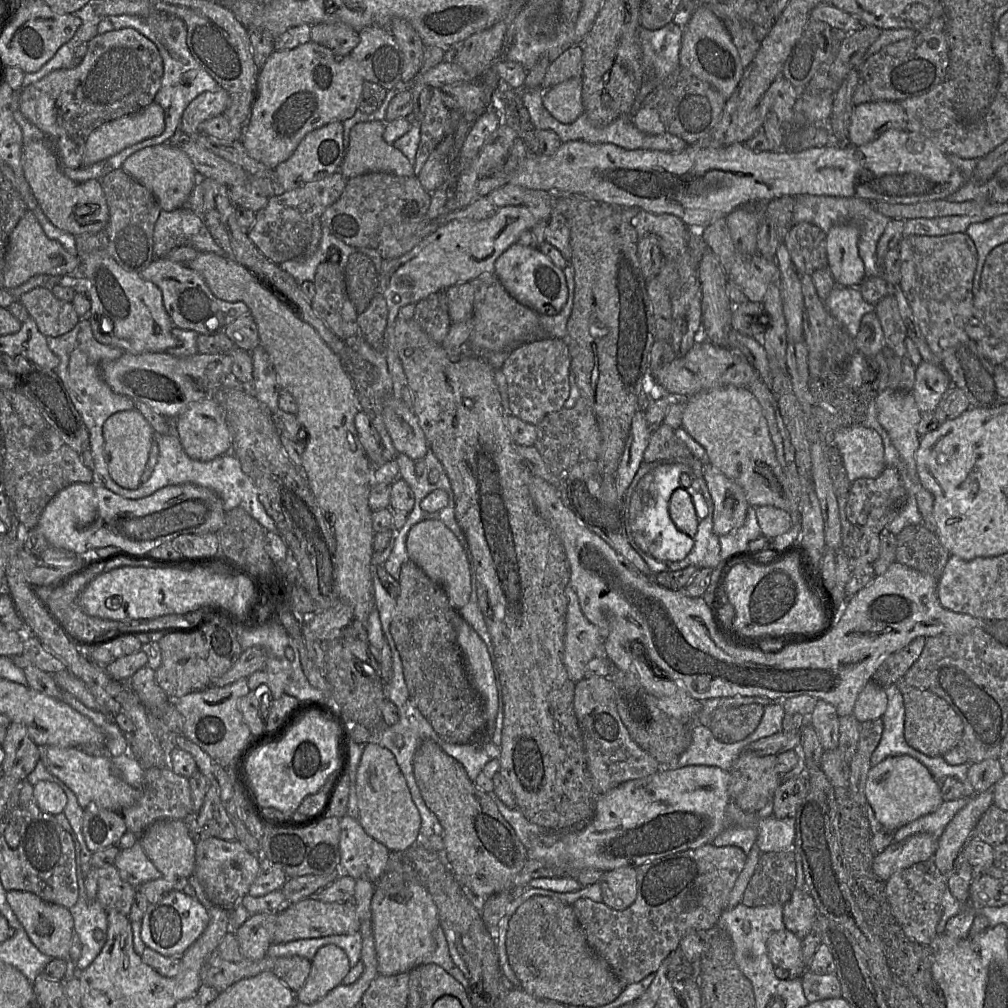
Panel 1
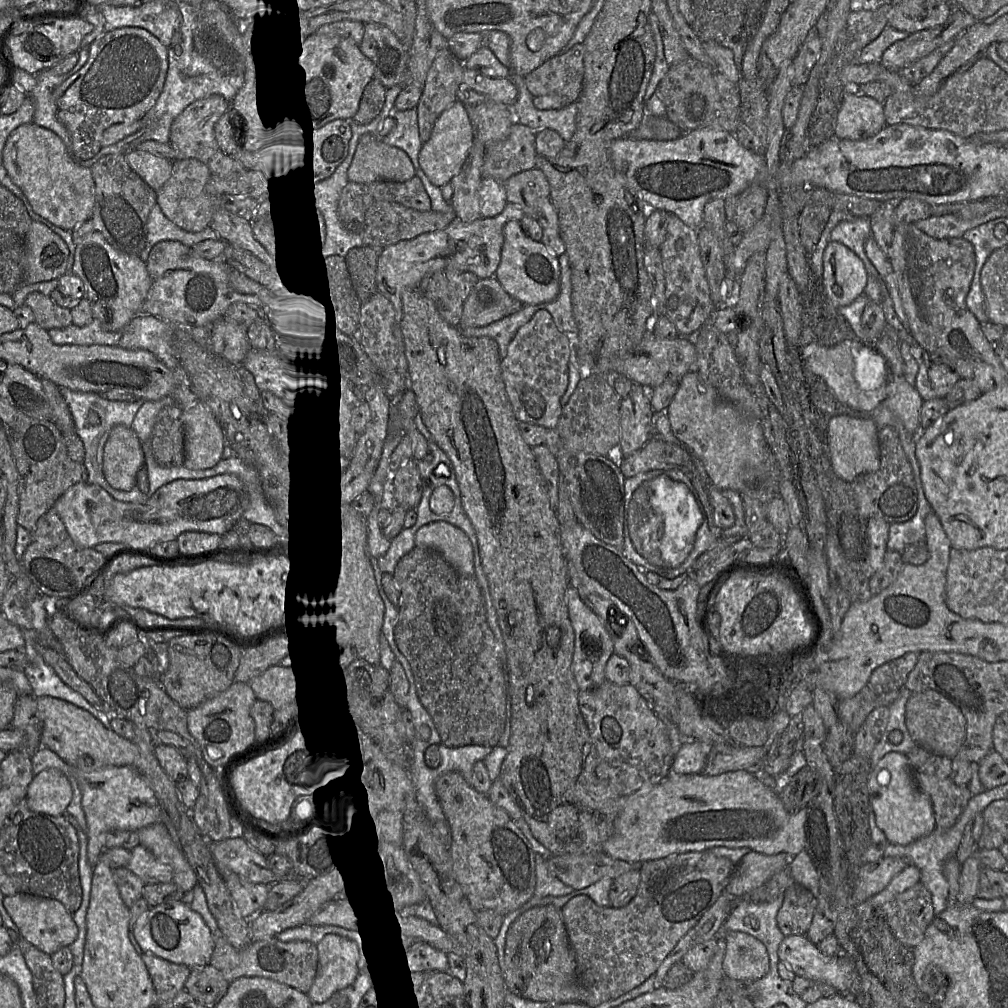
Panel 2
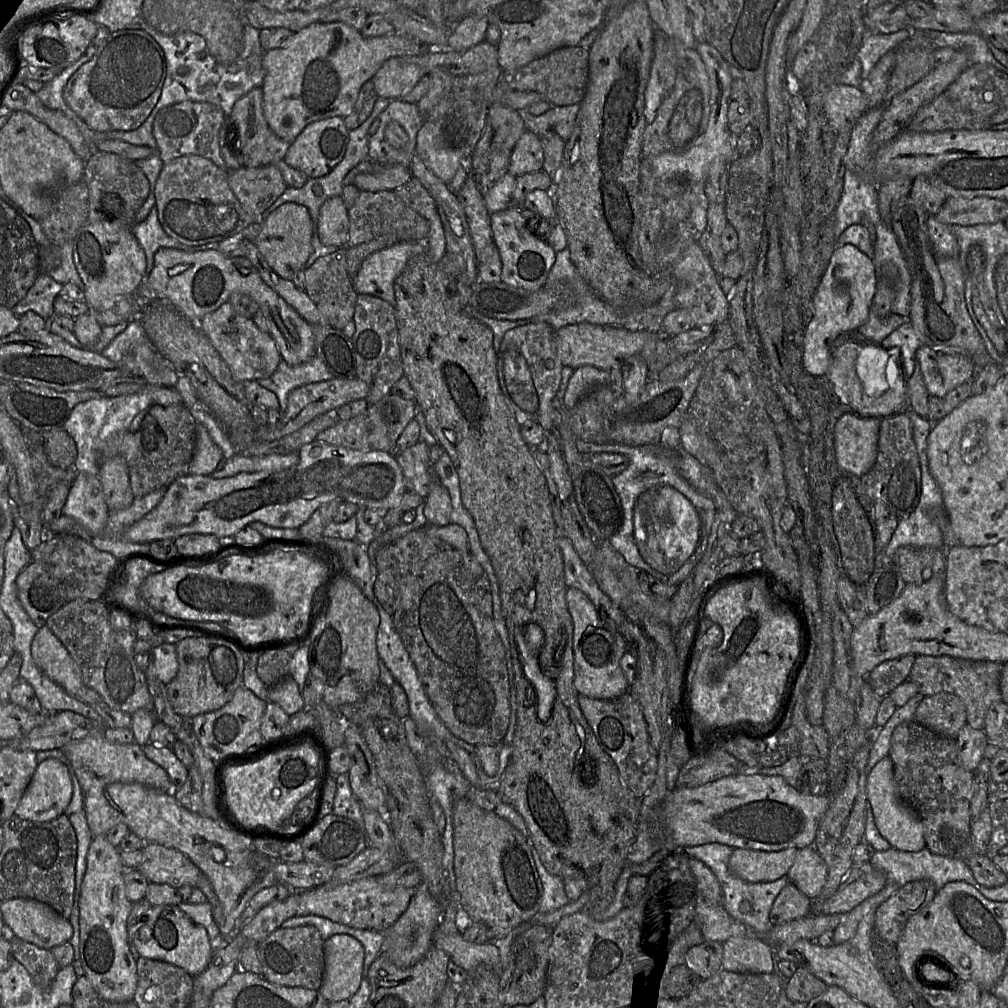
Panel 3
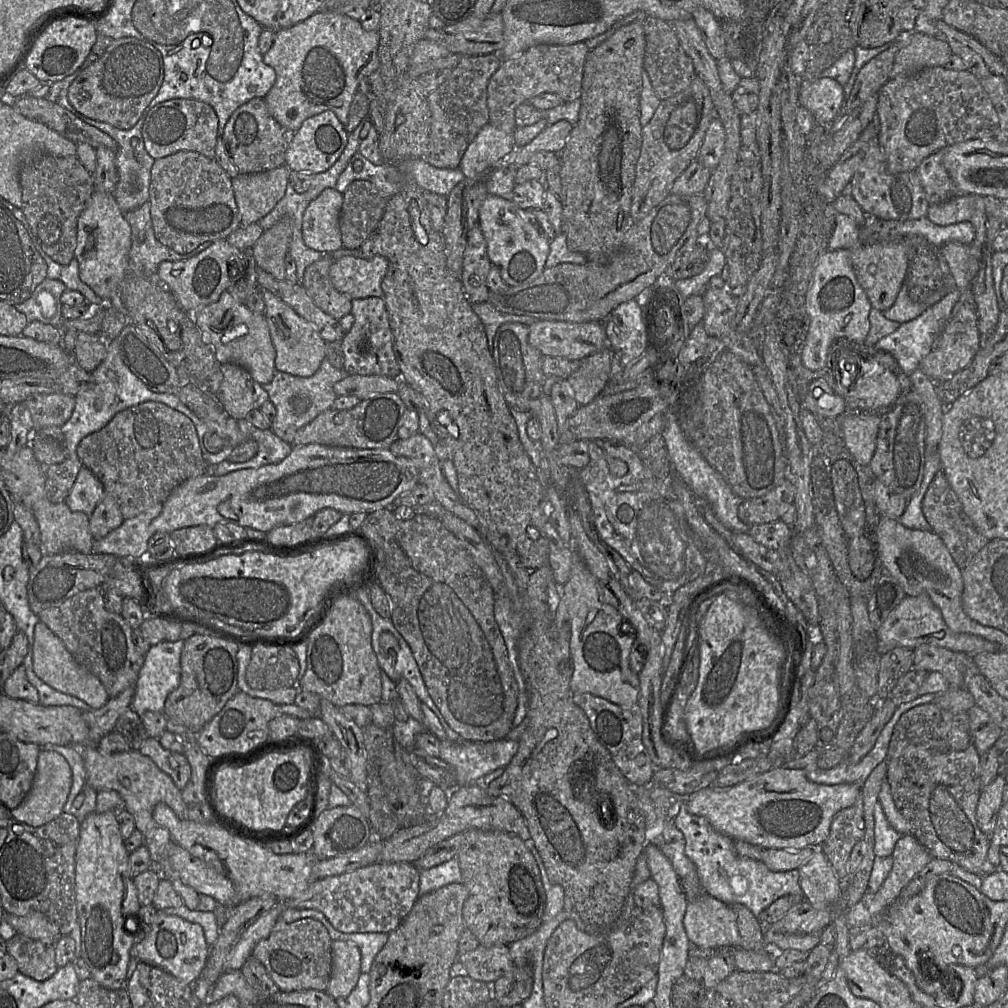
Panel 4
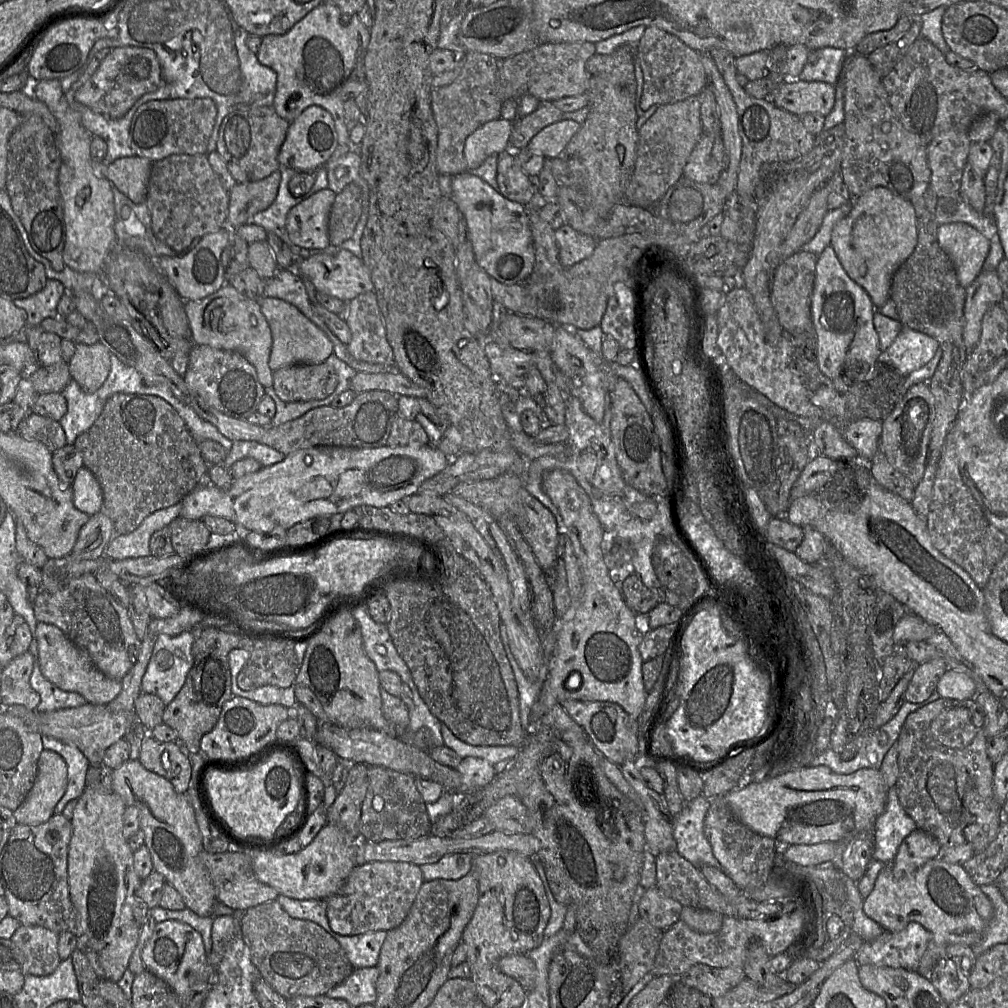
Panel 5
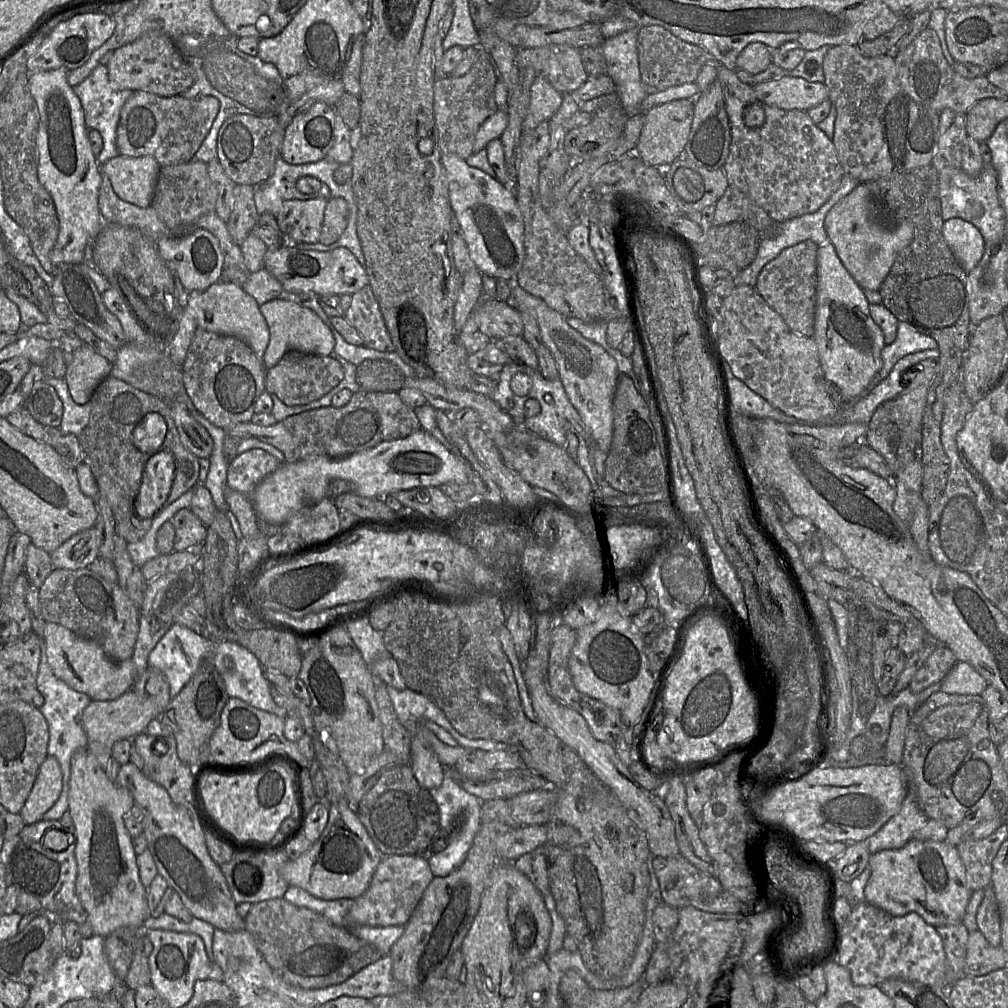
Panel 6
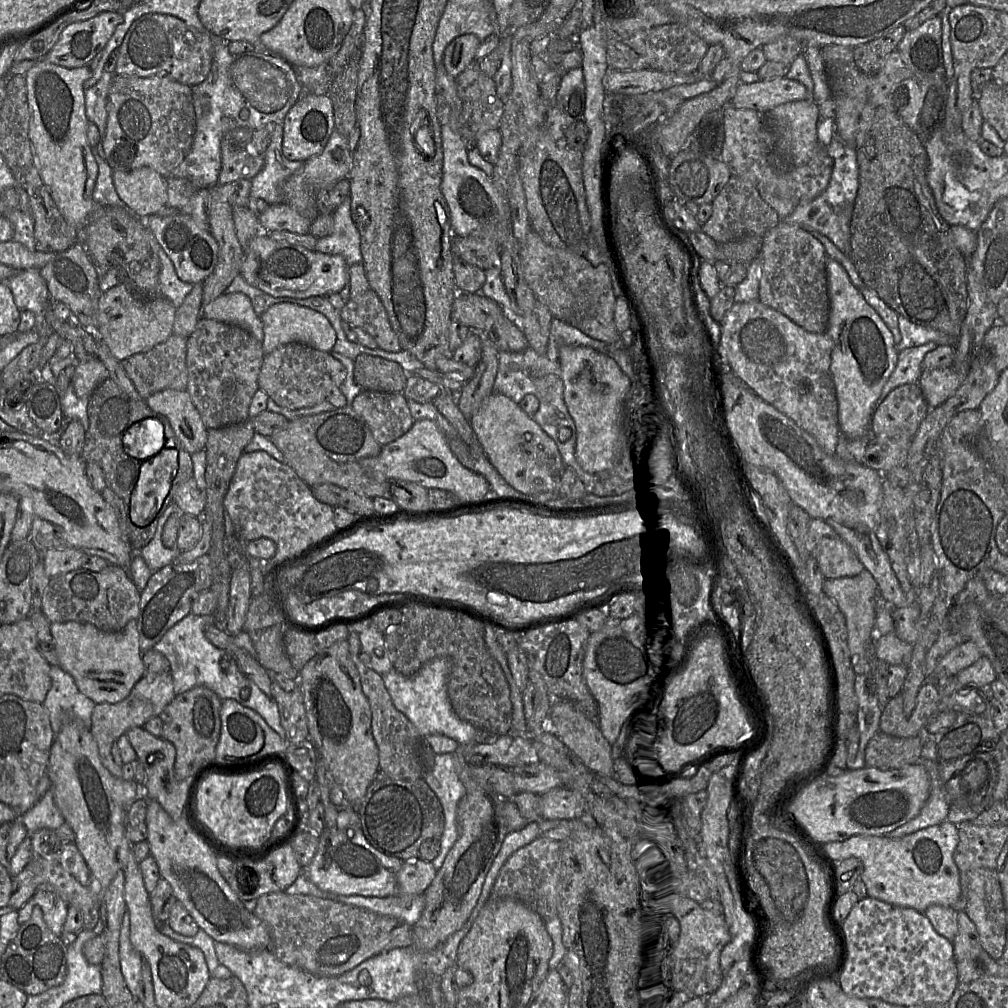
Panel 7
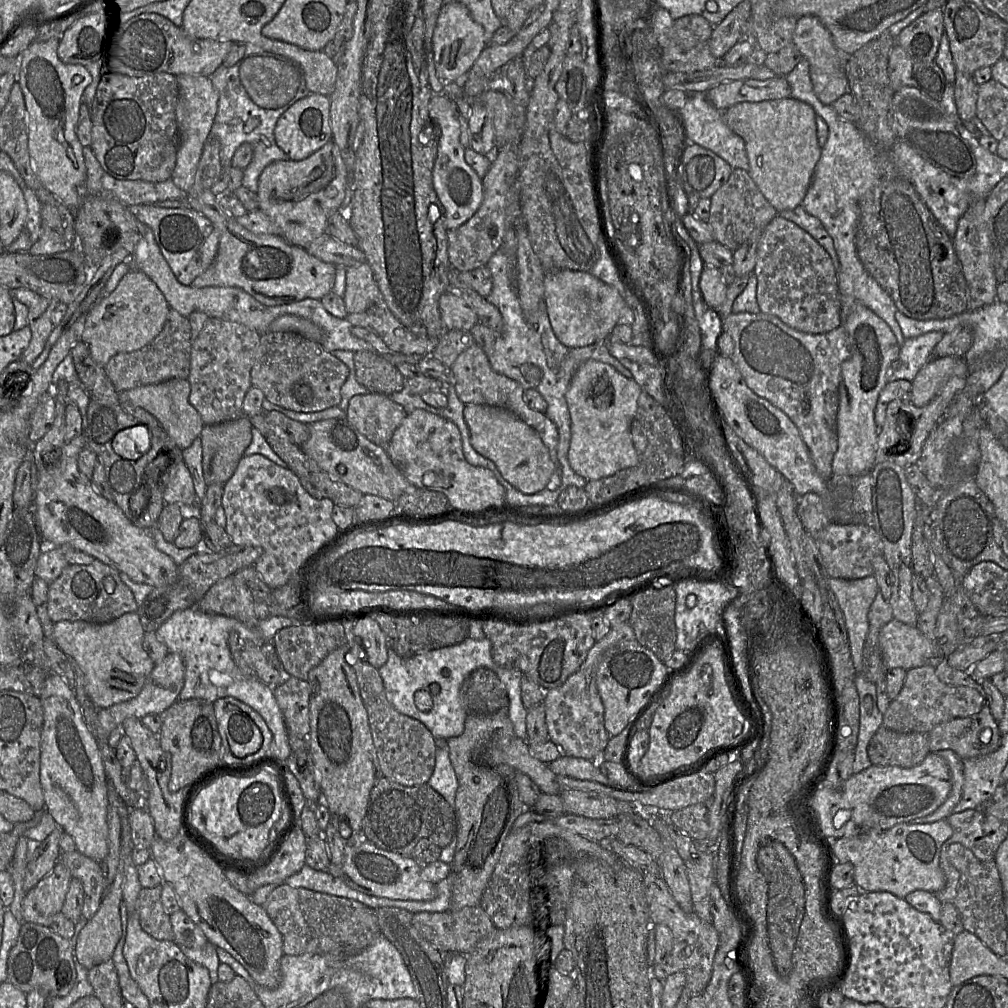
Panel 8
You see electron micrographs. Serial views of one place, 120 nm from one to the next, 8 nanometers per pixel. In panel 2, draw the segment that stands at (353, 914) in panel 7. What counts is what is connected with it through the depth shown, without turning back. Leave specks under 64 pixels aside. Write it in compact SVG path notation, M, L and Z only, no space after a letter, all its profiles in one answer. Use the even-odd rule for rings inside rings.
M219 935L215 938L210 965L218 969L229 983L243 976L265 977L307 994L317 974L318 948L308 941L283 942L275 936L266 940L252 941L246 948L238 950Z

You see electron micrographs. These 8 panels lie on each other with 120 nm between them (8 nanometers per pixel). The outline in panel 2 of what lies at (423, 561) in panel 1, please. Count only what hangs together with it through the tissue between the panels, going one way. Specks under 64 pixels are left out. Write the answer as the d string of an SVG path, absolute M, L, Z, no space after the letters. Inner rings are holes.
M434 521L421 526L414 537L415 546L432 548L463 577L475 576L472 544L460 528Z

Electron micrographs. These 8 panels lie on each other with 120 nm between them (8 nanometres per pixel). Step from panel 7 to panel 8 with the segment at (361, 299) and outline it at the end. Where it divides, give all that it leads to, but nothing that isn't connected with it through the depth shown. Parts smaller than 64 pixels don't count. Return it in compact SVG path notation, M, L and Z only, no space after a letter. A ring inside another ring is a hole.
M383 299L360 313L348 314L352 326L375 332L393 351L402 354L430 355L439 338L421 337L409 331L390 311Z

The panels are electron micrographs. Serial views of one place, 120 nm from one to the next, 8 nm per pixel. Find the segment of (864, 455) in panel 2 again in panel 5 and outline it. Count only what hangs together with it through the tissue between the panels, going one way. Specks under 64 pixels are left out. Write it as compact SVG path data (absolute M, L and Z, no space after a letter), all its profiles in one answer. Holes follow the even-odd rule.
M870 418L854 419L840 426L843 437L857 451L862 461L870 461L878 452L882 421Z

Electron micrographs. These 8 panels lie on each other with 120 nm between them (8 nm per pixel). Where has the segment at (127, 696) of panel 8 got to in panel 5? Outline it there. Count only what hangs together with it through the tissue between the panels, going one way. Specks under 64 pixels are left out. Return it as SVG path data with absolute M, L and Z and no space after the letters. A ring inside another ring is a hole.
M38 622L36 631L40 670L48 681L61 690L79 693L87 703L94 705L107 705L118 696L122 689L121 681L103 674L88 652L74 644L60 628Z

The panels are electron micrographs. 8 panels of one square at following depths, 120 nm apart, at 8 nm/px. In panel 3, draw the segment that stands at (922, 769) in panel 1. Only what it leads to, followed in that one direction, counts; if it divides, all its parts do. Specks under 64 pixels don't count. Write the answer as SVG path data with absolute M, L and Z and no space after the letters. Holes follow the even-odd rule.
M889 756L880 760L868 774L867 799L878 831L892 848L912 852L926 847L922 821L900 798L894 780L893 762Z

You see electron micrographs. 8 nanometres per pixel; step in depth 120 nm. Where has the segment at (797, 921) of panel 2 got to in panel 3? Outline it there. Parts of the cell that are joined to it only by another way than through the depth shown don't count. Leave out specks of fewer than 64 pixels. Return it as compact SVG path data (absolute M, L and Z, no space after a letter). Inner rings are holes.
M790 882L774 900L769 921L781 925L805 917L813 911L813 902Z

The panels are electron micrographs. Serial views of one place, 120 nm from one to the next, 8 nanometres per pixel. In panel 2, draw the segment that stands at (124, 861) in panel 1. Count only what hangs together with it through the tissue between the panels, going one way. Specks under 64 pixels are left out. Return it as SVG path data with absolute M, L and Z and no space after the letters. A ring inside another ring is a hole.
M140 844L131 850L131 859L126 868L137 875L145 885L173 881L171 866L159 861Z

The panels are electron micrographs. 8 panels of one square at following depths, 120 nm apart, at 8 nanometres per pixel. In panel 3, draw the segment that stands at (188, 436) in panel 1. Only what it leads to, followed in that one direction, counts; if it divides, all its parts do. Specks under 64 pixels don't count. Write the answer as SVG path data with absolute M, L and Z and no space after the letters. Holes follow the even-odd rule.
M201 423L195 426L195 448L189 466L190 474L210 475L217 470L223 458L221 448L211 439L208 430Z

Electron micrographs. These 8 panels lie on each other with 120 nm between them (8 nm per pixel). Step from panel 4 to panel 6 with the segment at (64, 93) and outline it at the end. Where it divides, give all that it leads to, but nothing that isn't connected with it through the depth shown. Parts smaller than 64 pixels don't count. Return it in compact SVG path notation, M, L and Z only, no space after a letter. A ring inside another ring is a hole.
M102 64L97 65L83 82L72 88L82 104L86 126L89 130L97 130L103 138L104 145L101 153L98 155L98 162L100 165L104 165L111 159L120 156L116 145L120 112L134 91L129 89L113 89L109 80L107 66Z

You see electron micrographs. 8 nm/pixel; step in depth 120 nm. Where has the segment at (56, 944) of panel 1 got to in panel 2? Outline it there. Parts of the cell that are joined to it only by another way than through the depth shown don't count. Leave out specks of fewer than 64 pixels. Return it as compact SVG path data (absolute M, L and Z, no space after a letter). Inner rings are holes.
M20 893L5 896L3 905L17 926L21 938L48 955L54 954L61 948L70 947L77 938L78 927L73 919L73 913L55 899Z

